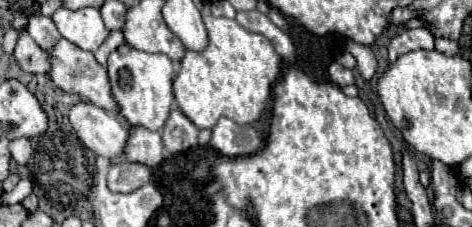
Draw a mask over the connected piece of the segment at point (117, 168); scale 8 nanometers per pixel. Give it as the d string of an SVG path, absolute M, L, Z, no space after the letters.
M117 162L111 164L109 174L107 174L107 186L113 192L135 192L143 184L149 182L151 170L143 164L131 164L131 162Z

